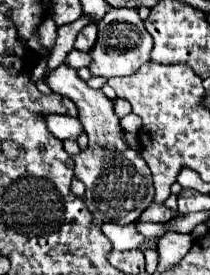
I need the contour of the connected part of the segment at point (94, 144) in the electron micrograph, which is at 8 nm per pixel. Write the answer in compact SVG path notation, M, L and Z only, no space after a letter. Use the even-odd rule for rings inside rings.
M60 65L44 75L46 85L68 99L78 107L78 118L84 128L88 128L88 147L76 155L70 155L74 161L74 175L86 185L84 203L92 213L96 223L134 223L140 213L152 203L152 173L140 153L132 151L122 141L122 127L114 115L112 101L98 89L90 89L78 75L76 69Z

